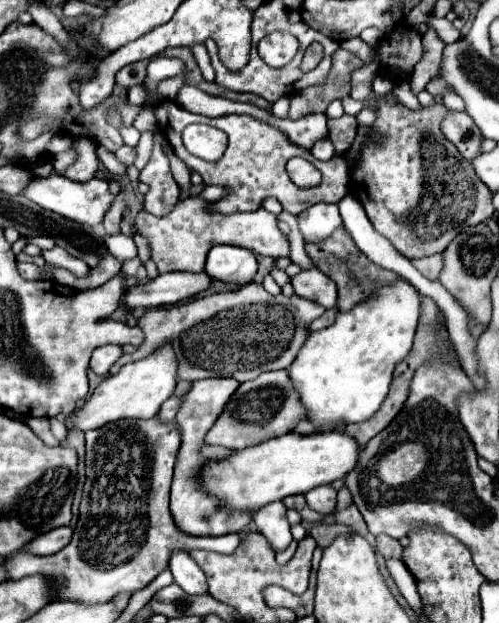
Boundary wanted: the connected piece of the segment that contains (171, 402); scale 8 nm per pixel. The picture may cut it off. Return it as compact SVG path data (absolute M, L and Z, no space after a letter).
M170 397L170 399L162 405L162 409L160 409L160 413L158 413L156 417L158 417L160 421L174 421L180 405L182 405L182 397Z

